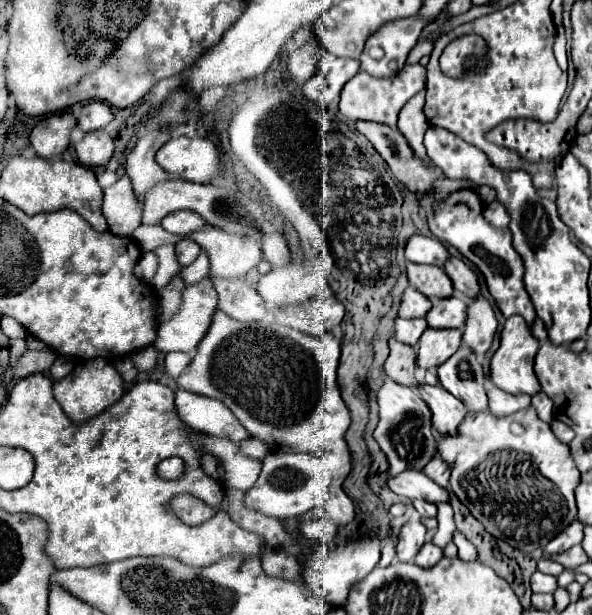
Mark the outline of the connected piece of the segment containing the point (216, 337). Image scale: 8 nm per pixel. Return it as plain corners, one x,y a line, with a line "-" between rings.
217,310
213,314
213,322
207,334
203,336
197,348
199,352
195,354
189,368
177,378
177,384
189,392
225,402
225,406
237,416
237,420
247,428
247,432
253,438
263,440
273,452
307,452
325,458
333,468
331,498
327,500
325,506
313,508
309,514
299,516
299,520
307,522
315,518
325,518
335,522
337,526
347,526
355,518
355,504
341,488
343,480
351,470
351,452
345,440
345,432
349,428
351,418
337,384
341,338
337,340
333,334
327,334
327,338
315,338
295,328
279,324
237,322
229,318
225,312

